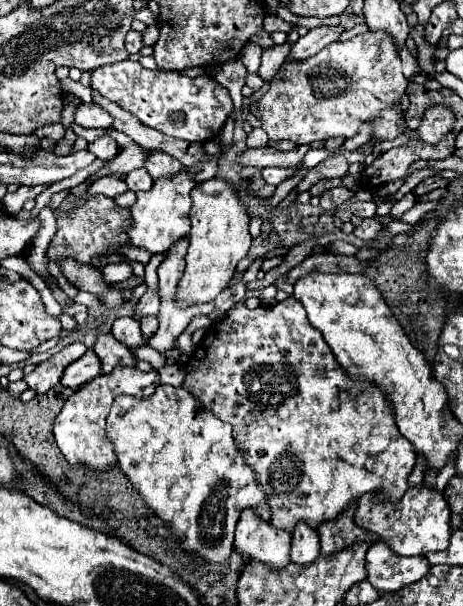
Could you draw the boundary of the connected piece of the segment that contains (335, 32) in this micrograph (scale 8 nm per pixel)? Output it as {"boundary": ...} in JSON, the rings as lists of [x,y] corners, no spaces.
{"boundary":[[[317,27],[311,29],[305,37],[301,37],[297,43],[291,45],[289,51],[289,59],[293,61],[303,61],[311,55],[317,55],[325,45],[337,41],[337,37],[341,35],[341,29],[333,29],[333,27]]]}

